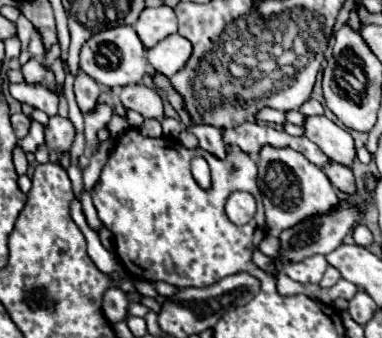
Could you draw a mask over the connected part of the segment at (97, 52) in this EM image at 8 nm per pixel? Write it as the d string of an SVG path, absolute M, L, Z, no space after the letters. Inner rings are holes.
M126 25L126 27L106 29L106 31L92 35L84 43L84 47L80 51L80 67L82 67L82 71L86 71L92 79L96 79L104 87L116 89L116 87L132 85L132 83L138 83L148 71L146 49L132 27Z

